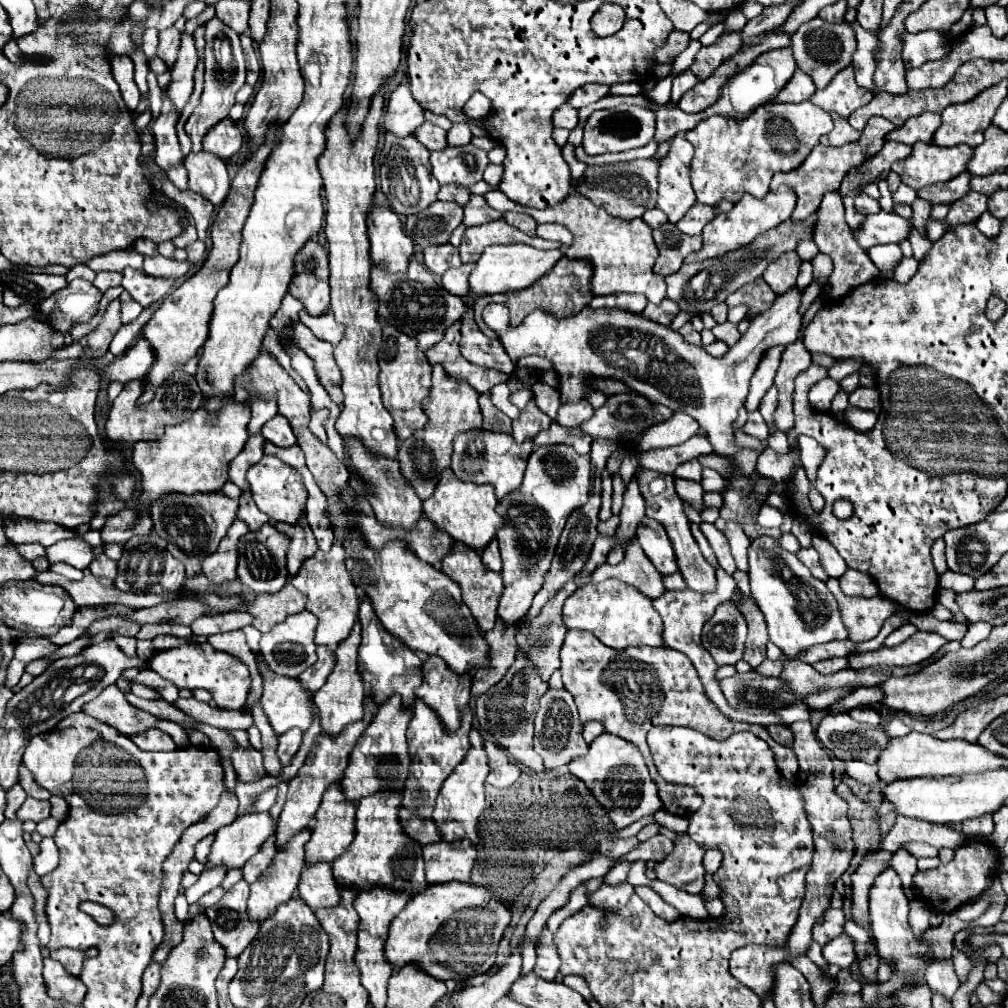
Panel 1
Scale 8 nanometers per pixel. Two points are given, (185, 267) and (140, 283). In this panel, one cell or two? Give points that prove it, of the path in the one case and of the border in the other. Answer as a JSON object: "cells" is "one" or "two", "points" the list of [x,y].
{"cells":"two","points":[[142,271],[151,276],[174,278],[177,279],[179,282]]}

